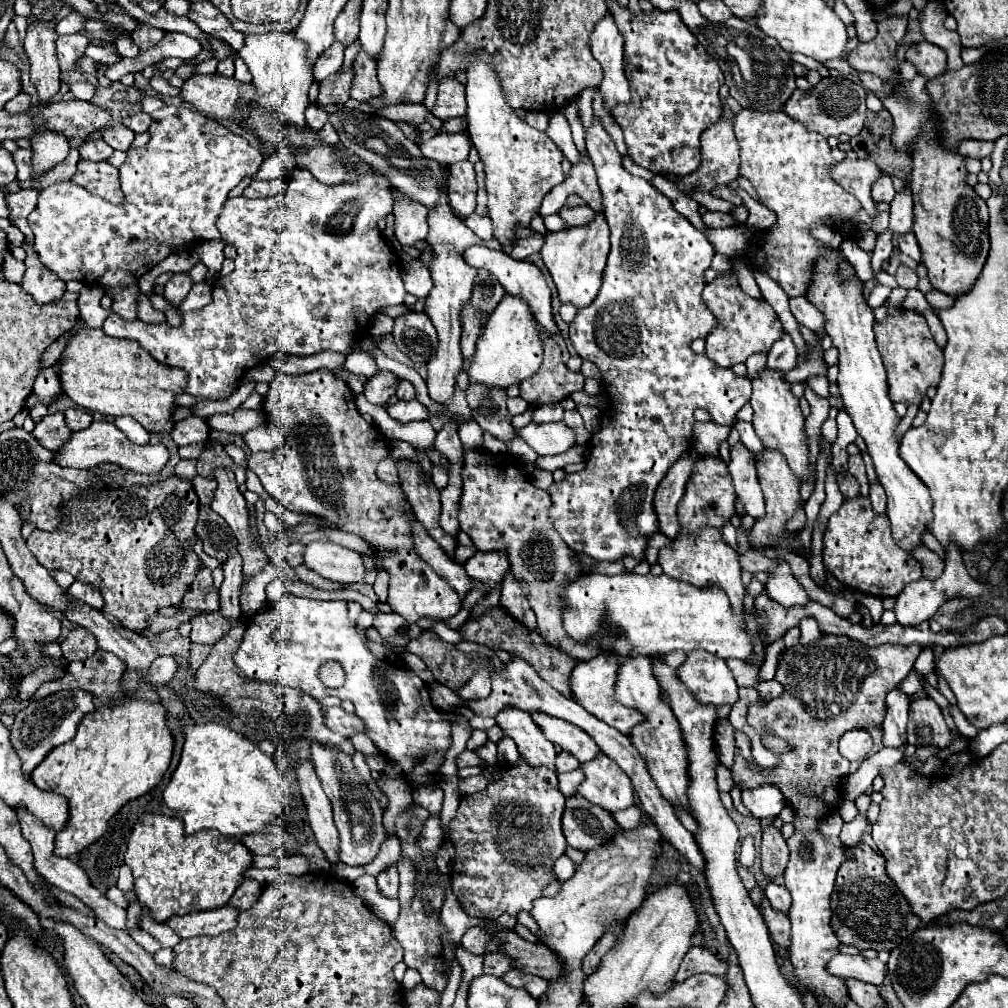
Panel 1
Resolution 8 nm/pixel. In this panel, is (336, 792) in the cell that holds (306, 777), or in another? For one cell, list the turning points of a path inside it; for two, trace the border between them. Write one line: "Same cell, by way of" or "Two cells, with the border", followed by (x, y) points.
Two cells, with the border (312, 761), (315, 772), (321, 781), (321, 786), (332, 806), (334, 823), (340, 836), (340, 863)

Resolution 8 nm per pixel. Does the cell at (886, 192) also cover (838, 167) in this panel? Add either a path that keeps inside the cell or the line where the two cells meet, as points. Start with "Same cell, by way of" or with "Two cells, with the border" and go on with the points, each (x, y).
Two cells, with the border (877, 203), (873, 202), (873, 198), (871, 198), (871, 186), (882, 175)

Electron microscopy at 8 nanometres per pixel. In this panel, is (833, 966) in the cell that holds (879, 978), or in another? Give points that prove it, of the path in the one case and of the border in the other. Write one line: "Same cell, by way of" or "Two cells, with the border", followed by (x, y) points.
Same cell, by way of (856, 967)

